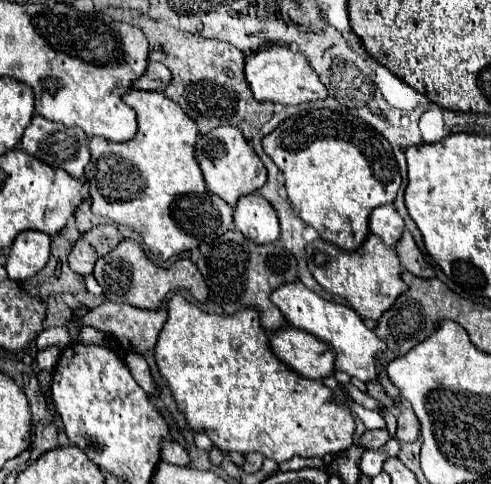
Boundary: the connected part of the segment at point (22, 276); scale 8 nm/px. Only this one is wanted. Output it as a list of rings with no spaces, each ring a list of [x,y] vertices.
[[[37,230],[21,232],[15,238],[11,252],[7,256],[5,270],[9,278],[15,282],[25,282],[35,272],[39,272],[49,260],[49,244],[51,238],[45,232]]]

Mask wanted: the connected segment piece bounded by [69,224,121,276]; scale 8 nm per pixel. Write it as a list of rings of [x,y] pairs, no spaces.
[[[113,224],[97,226],[97,228],[81,234],[81,238],[71,248],[69,268],[73,268],[73,272],[77,272],[81,276],[91,274],[97,258],[109,254],[119,244],[119,240],[121,240],[119,230]]]

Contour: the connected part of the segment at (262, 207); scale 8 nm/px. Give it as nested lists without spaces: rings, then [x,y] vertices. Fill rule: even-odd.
[[[257,192],[239,198],[233,212],[233,226],[255,244],[271,244],[279,238],[279,220],[269,202]]]

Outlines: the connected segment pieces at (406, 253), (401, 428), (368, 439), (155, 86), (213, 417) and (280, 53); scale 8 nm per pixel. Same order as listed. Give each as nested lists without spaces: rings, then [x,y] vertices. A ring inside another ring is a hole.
[[[407,230],[403,232],[401,240],[395,244],[395,252],[397,252],[399,260],[401,260],[401,266],[405,270],[409,270],[411,274],[415,274],[419,278],[433,278],[435,276],[433,268],[425,262],[421,250],[415,246],[415,240]]]
[[[401,408],[397,414],[397,440],[415,442],[419,438],[419,422],[411,408]]]
[[[377,428],[377,430],[367,430],[363,438],[359,438],[359,444],[367,446],[369,450],[379,450],[385,446],[387,440],[389,440],[389,432],[385,428]]]
[[[149,62],[149,68],[145,70],[143,76],[139,76],[133,82],[133,88],[137,90],[157,90],[161,92],[165,88],[165,84],[171,80],[171,72],[159,64],[159,62]]]
[[[173,294],[167,302],[167,322],[163,326],[163,330],[159,332],[159,338],[157,338],[157,344],[155,344],[155,362],[157,362],[157,368],[159,368],[159,374],[163,376],[167,388],[171,390],[173,394],[173,400],[179,408],[179,412],[183,414],[187,426],[197,434],[197,432],[205,432],[213,446],[223,450],[223,452],[239,452],[239,454],[249,454],[249,452],[261,452],[265,458],[271,458],[275,460],[277,464],[285,462],[285,460],[291,460],[293,456],[301,456],[301,458],[323,458],[325,454],[337,454],[337,452],[343,452],[347,448],[353,446],[353,434],[355,434],[355,422],[353,422],[353,416],[351,416],[351,410],[337,404],[333,400],[333,394],[331,390],[321,382],[321,380],[309,380],[309,378],[303,378],[295,372],[291,372],[285,364],[281,364],[273,352],[269,350],[269,336],[267,332],[261,328],[259,324],[259,316],[255,310],[241,310],[233,316],[219,316],[219,314],[209,314],[209,312],[203,312],[199,310],[195,304],[187,302],[181,294]]]
[[[273,44],[271,48],[261,48],[255,54],[245,58],[245,80],[255,96],[255,100],[269,100],[279,104],[301,104],[309,100],[319,100],[327,96],[325,86],[321,84],[315,70],[309,66],[307,58],[301,52],[293,52],[291,46]]]

